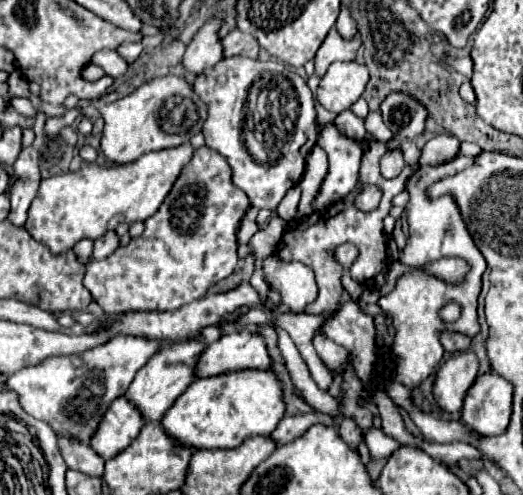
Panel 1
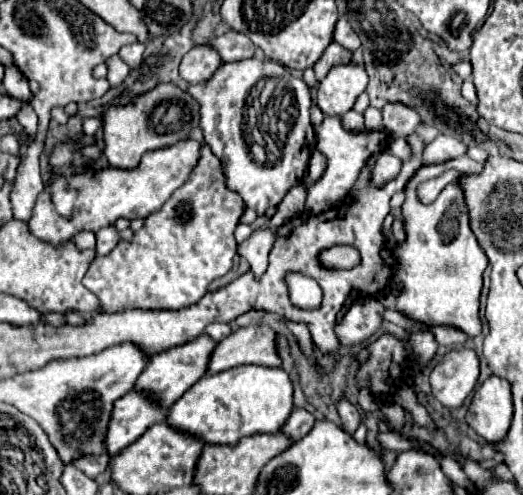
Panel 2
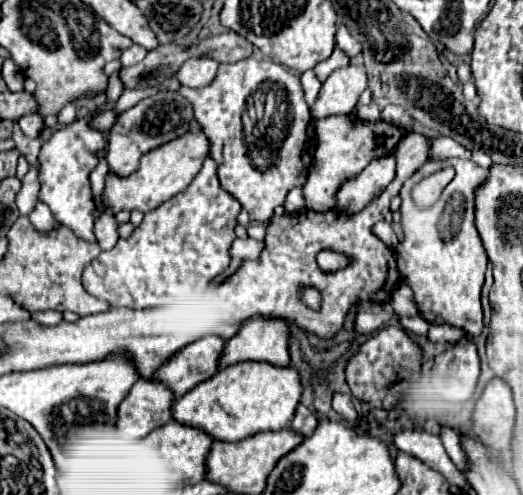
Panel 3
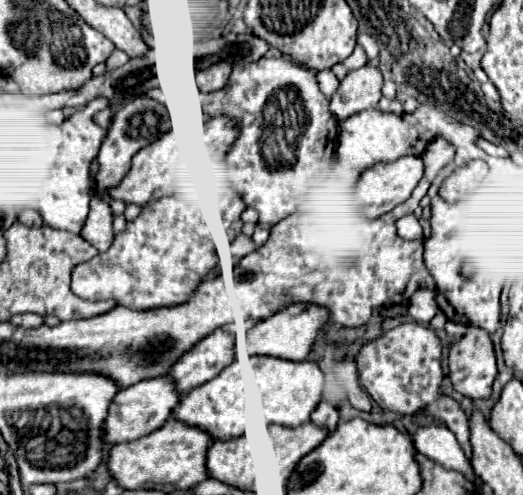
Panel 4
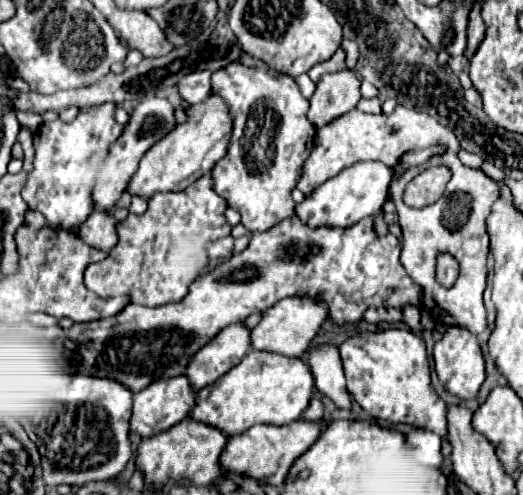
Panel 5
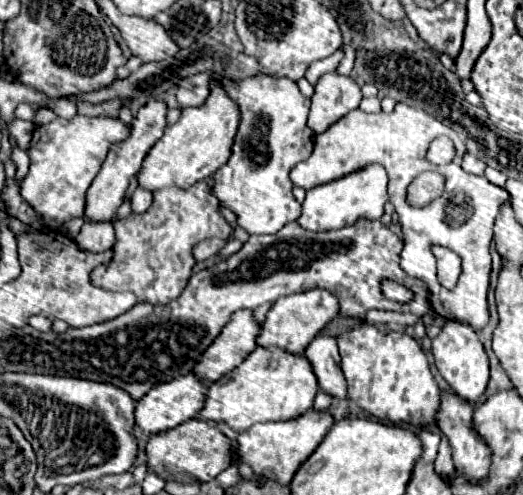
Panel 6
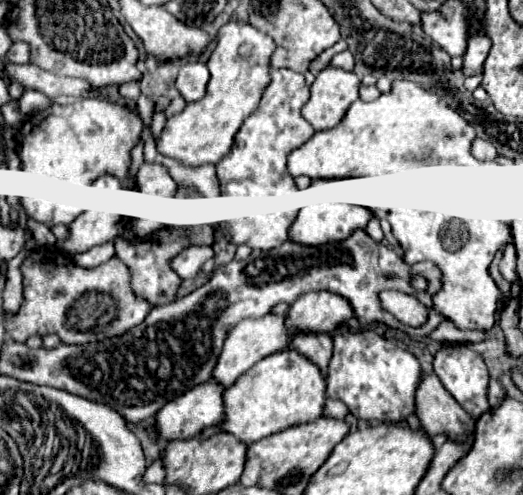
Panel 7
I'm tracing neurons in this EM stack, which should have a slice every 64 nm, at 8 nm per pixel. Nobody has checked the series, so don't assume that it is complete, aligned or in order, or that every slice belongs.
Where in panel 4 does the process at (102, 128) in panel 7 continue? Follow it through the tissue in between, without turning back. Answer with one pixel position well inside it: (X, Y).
(59, 185)

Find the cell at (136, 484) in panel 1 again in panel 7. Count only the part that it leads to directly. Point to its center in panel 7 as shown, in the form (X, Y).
(202, 466)

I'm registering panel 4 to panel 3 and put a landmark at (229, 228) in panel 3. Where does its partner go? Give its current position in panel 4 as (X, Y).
(238, 227)

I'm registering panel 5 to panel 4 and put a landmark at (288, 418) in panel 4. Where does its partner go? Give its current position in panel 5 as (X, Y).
(276, 420)

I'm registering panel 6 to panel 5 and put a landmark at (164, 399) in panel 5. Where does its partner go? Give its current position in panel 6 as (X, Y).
(164, 399)

